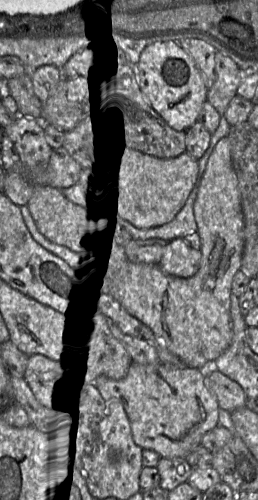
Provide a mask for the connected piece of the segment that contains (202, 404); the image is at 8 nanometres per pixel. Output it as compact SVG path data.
M161 362L153 365L131 363L125 377L120 380L101 379L95 390L107 403L122 403L130 423L133 441L143 451L154 451L160 458L185 458L200 445L206 433L220 425L220 407L216 396L205 384L205 370L189 367L179 369Z

